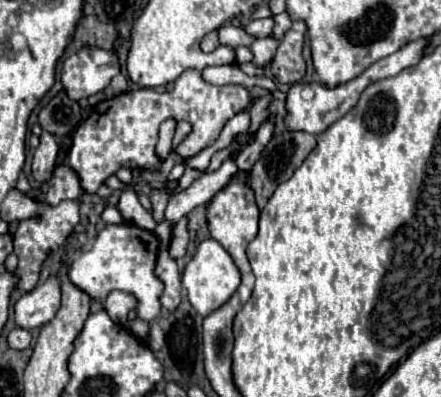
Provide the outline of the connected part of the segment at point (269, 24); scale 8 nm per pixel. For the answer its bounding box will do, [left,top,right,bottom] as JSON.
[245,17,275,39]

